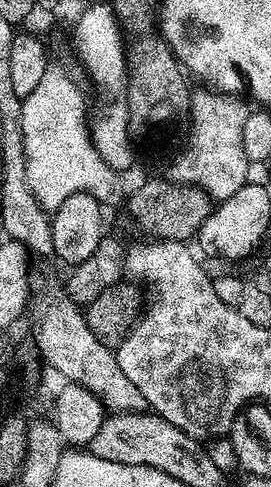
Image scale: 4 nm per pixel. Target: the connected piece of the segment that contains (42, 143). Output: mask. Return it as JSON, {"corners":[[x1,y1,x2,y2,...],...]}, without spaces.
{"corners":[[49,63,46,67,45,73,42,75,41,81,38,83,38,88,30,91,30,95,23,98,20,102,20,130,22,131,22,143,24,144,24,155,26,157,26,179,30,183,30,191,34,191,34,199,38,199,38,203,43,209,54,211,58,207,62,207,62,203,66,203,66,199,70,199,70,195,75,193,88,193,91,197,96,198,101,203,107,203,112,196,118,193,118,177,114,172,113,166,108,165,98,155,98,151,92,142,92,135,90,132,89,122,86,120,86,113,84,117,84,97,80,94,78,86,72,82,72,77,63,69,62,66,56,63]]}

